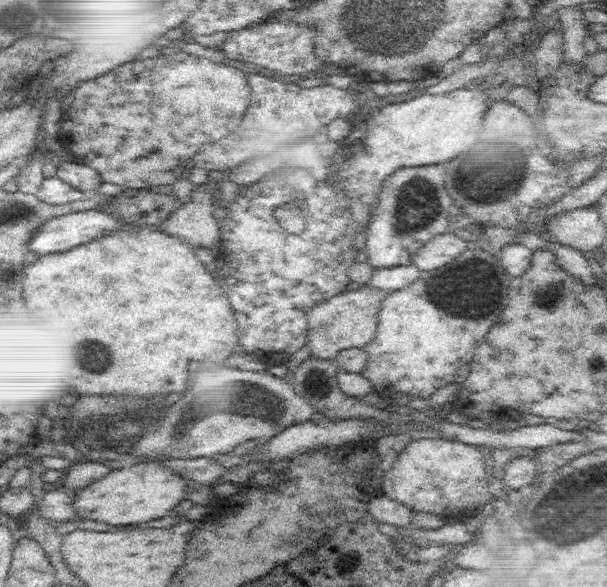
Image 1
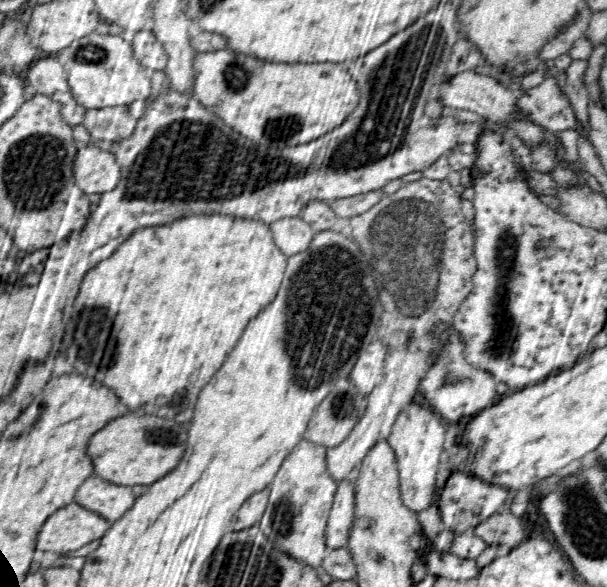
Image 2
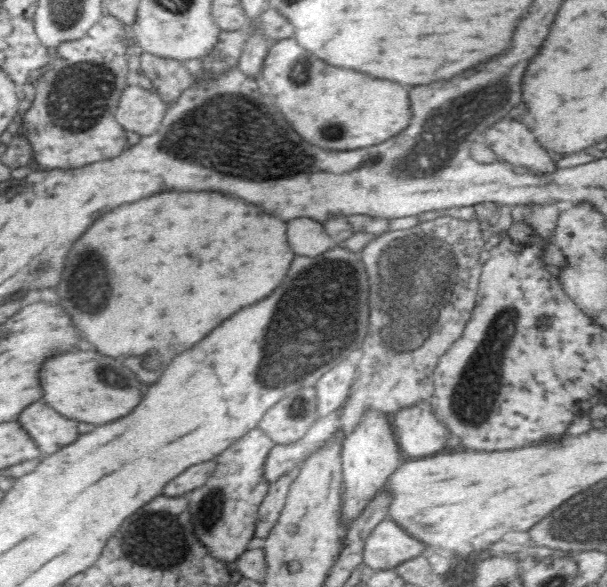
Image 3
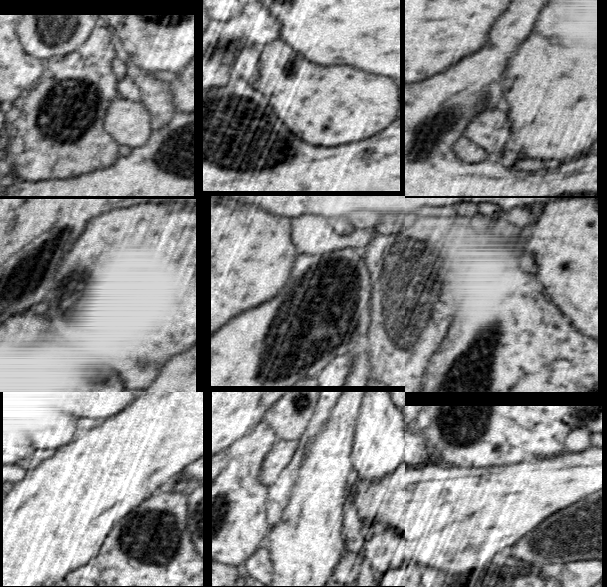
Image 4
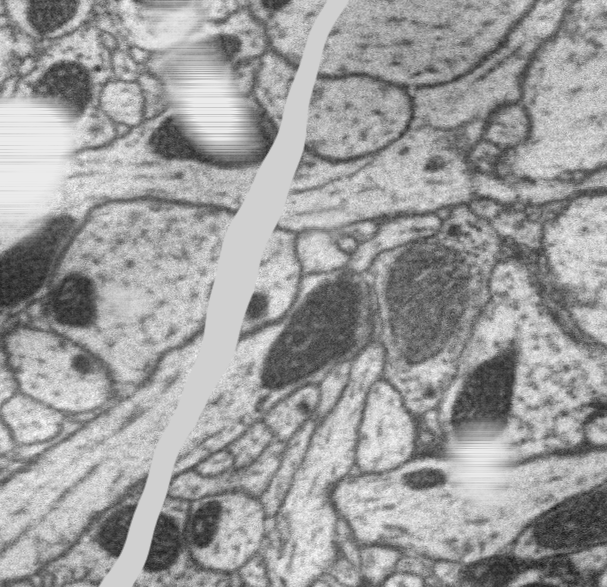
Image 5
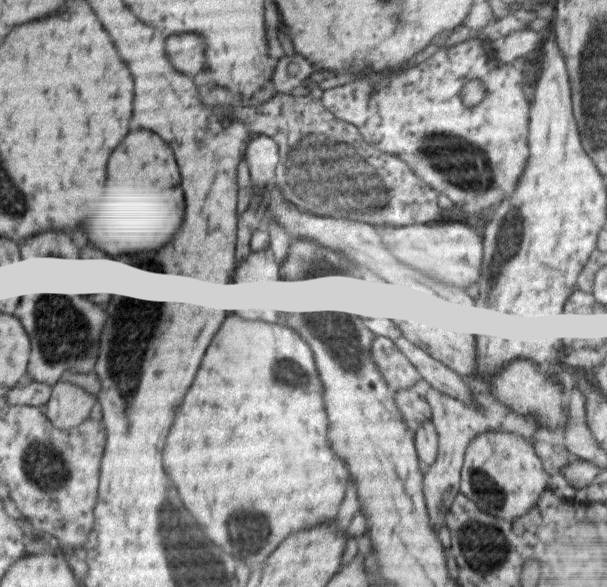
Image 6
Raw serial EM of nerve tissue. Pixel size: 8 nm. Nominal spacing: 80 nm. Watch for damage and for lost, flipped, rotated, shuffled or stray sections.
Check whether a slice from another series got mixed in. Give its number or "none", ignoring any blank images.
1

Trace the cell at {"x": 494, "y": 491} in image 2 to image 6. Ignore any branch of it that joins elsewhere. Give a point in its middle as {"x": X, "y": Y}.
{"x": 581, "y": 309}

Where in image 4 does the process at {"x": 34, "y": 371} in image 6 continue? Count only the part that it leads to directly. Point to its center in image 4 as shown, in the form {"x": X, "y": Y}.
{"x": 208, "y": 62}

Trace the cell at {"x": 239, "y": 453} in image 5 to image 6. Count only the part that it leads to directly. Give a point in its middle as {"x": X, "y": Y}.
{"x": 414, "y": 407}

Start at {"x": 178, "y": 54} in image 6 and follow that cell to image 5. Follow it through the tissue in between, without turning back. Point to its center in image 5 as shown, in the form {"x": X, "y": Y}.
{"x": 511, "y": 128}

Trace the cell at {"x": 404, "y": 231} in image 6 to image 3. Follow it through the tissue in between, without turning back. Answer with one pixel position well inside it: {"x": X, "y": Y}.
{"x": 370, "y": 455}

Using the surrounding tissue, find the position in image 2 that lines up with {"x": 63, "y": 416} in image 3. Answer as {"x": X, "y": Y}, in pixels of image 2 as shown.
{"x": 111, "y": 483}

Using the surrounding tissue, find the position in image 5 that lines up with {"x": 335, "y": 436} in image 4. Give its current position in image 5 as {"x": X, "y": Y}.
{"x": 338, "y": 442}

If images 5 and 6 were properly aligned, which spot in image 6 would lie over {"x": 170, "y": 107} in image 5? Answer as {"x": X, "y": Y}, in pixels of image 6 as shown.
{"x": 91, "y": 360}

